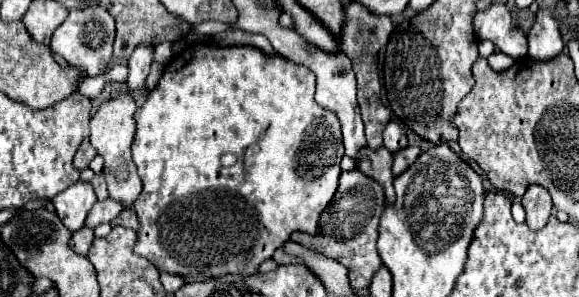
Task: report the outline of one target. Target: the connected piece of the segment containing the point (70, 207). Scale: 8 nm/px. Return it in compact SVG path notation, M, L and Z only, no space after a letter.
M76 181L74 185L70 185L62 193L58 193L52 199L52 203L56 207L58 217L66 225L66 229L70 229L74 233L84 227L84 221L92 209L92 205L96 203L96 193L90 183Z

